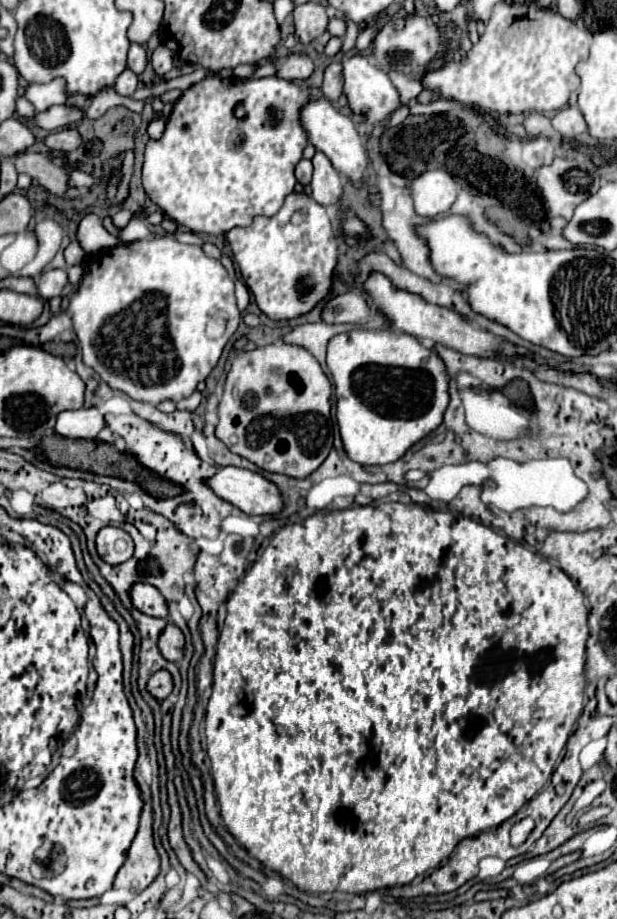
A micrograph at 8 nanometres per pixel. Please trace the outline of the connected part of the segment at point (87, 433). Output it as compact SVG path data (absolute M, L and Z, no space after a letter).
M96 407L62 411L56 419L56 433L72 439L96 439L104 427L104 415Z

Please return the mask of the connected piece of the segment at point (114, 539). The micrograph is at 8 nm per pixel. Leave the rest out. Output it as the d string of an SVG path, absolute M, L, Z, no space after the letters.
M102 527L96 535L96 551L102 561L106 561L110 565L118 565L132 557L134 543L124 529Z

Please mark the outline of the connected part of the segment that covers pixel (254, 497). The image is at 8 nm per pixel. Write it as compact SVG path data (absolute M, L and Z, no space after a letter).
M218 467L204 483L224 501L248 515L274 515L282 509L280 491L262 475L240 467Z

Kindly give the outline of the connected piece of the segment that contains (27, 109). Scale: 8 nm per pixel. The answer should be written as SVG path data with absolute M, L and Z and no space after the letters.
M18 96L16 100L16 112L20 117L27 119L32 119L36 114L34 106L24 96Z

